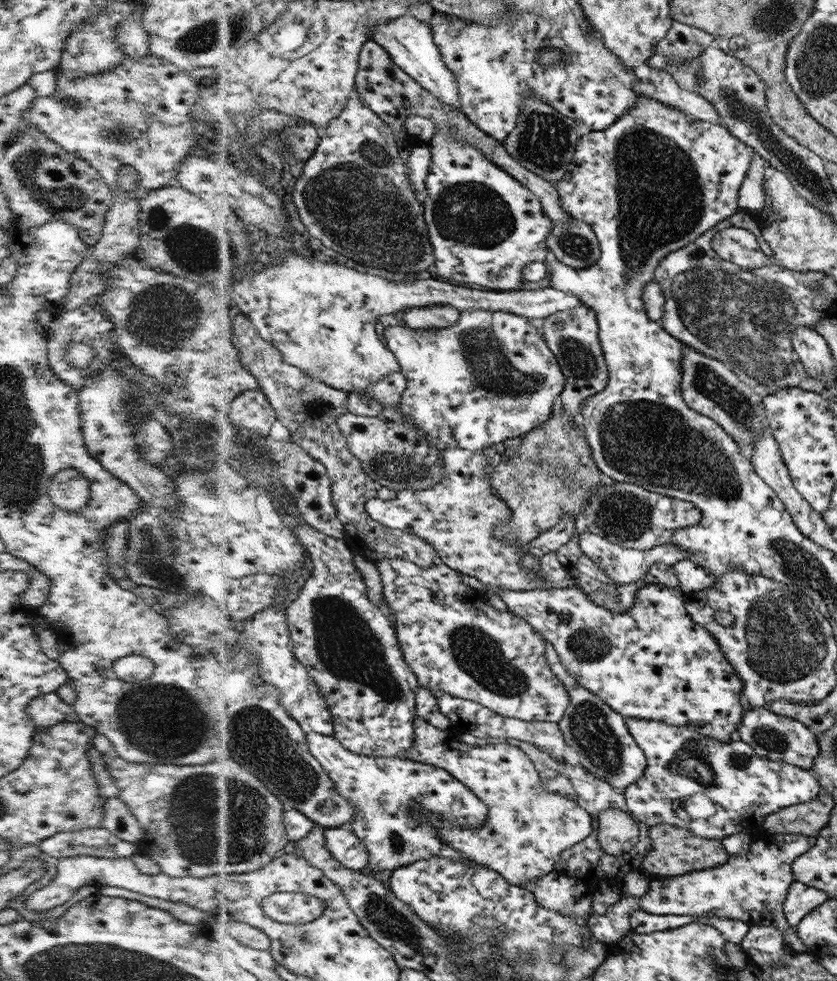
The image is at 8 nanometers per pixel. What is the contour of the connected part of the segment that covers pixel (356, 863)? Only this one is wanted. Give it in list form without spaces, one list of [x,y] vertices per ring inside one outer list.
[[[347,826],[326,828],[329,849],[337,860],[346,867],[363,870],[370,866],[371,852],[363,838]]]

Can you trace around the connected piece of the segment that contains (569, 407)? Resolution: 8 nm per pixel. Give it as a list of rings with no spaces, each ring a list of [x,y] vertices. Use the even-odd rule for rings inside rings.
[[[585,305],[558,310],[540,322],[544,341],[556,355],[566,377],[566,386],[559,394],[558,401],[565,408],[567,419],[580,426],[580,422],[584,420],[581,410],[584,409],[585,400],[602,392],[609,385],[608,364],[600,343],[600,324],[591,308]]]

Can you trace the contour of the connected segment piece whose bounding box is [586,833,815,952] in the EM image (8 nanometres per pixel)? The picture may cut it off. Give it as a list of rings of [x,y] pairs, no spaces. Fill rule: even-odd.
[[[761,834],[750,847],[748,854],[729,854],[724,866],[693,870],[676,876],[652,876],[646,894],[634,897],[622,893],[619,901],[607,908],[603,915],[591,914],[586,918],[587,928],[595,939],[603,943],[616,942],[631,930],[631,912],[643,910],[650,914],[695,916],[707,922],[710,915],[738,919],[751,926],[773,926],[782,934],[792,949],[807,952],[798,938],[795,928],[787,924],[784,904],[793,886],[796,876],[793,874],[793,863],[806,854],[815,845],[815,838],[802,834]]]

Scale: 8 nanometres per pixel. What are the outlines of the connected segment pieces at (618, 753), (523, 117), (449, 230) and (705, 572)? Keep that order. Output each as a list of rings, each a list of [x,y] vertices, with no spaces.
[[[545,642],[549,666],[554,674],[564,683],[569,691],[569,706],[565,717],[557,724],[561,728],[565,742],[572,746],[578,754],[580,764],[612,785],[616,791],[622,792],[629,784],[636,782],[644,774],[647,765],[644,750],[638,746],[626,727],[626,719],[612,710],[597,694],[583,687],[577,679],[565,669],[554,644]]]
[[[537,96],[525,98],[524,105],[518,113],[516,130],[503,141],[508,154],[530,172],[548,182],[560,182],[570,174],[570,165],[576,156],[576,123],[563,116],[556,108],[544,103]]]
[[[450,123],[446,129],[440,129],[429,143],[433,151],[433,166],[423,201],[437,254],[433,272],[435,276],[467,286],[478,284],[493,291],[518,290],[518,285],[524,282],[522,268],[533,262],[544,262],[550,252],[546,247],[546,236],[550,234],[554,222],[545,214],[540,199],[533,191],[502,168],[496,167],[487,154],[470,147],[464,139],[458,139],[456,134],[456,126]]]
[[[690,559],[674,563],[672,567],[677,574],[680,591],[684,594],[710,590],[718,584],[717,576],[708,567],[698,566]]]

